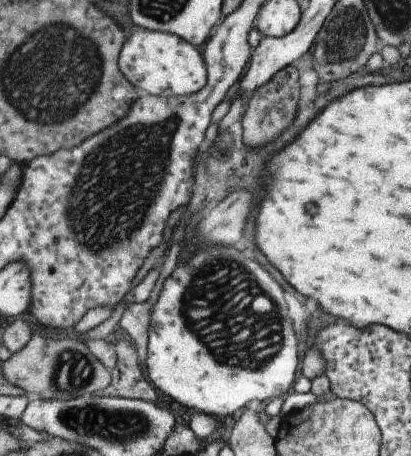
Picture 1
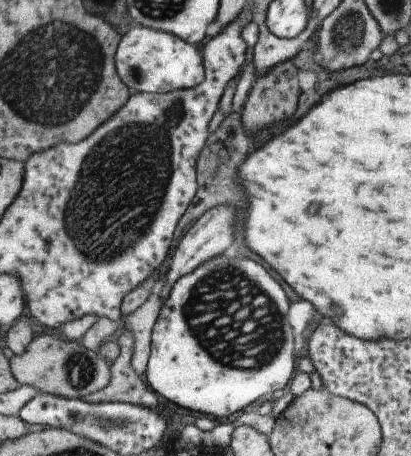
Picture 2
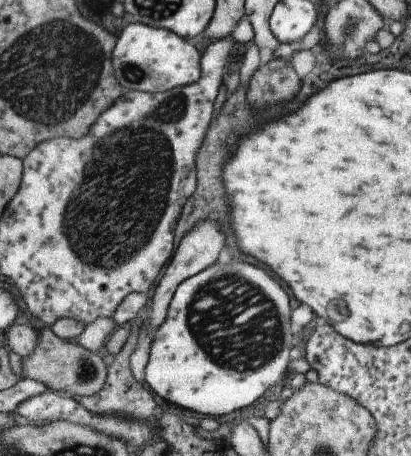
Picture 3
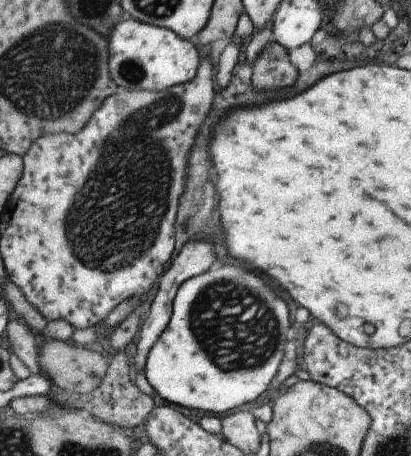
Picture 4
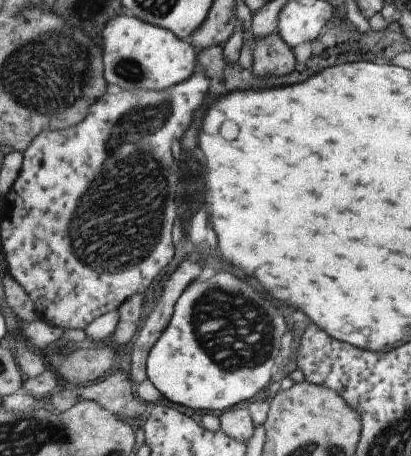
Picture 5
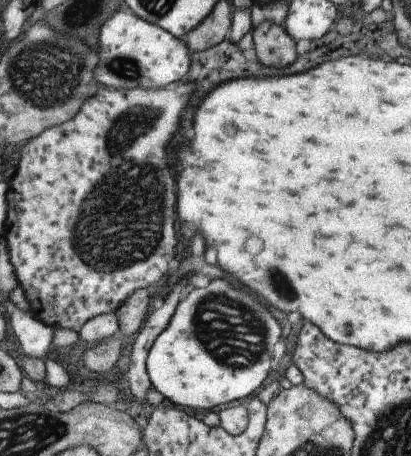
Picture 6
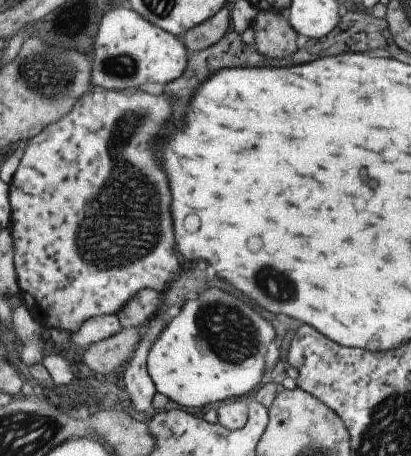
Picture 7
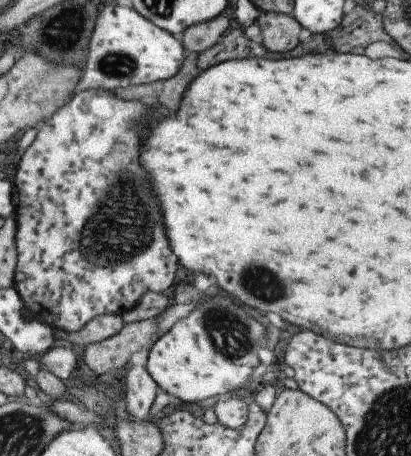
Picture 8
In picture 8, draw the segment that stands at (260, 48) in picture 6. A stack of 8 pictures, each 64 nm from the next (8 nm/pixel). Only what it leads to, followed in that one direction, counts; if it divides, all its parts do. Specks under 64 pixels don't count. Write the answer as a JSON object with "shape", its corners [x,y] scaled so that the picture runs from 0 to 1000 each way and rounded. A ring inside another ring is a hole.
{"shape":[[[635,26],[630,44],[625,44],[635,75],[640,75],[640,101],[650,105],[650,114],[713,114],[718,105],[732,101],[732,70],[737,70],[737,53],[727,53],[727,44],[718,35],[703,31],[645,31]]]}

